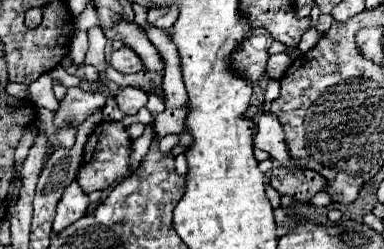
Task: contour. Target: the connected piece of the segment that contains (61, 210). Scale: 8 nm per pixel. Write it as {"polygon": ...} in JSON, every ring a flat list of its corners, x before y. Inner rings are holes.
{"polygon":[[74,180,62,194,60,202,58,202,58,214,54,218,54,232,62,232,66,226,70,226,72,222,80,220,86,214,88,208,88,196,82,194,80,184]]}

